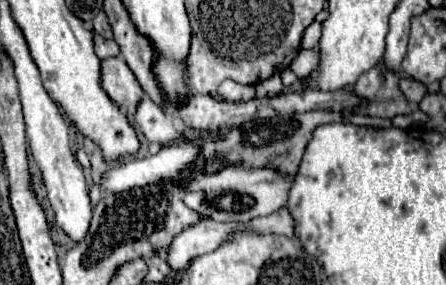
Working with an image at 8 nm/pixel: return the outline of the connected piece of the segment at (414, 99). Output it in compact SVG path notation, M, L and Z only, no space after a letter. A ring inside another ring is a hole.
M410 78L400 80L400 90L406 96L406 100L412 102L412 104L418 104L422 100L422 96L426 94L426 86L422 82L416 82L416 80L410 80Z

